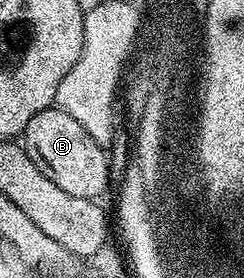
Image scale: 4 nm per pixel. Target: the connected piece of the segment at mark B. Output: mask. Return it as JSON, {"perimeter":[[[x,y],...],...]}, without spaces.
{"perimeter":[[[52,108],[37,112],[37,116],[33,116],[23,129],[21,142],[33,164],[37,164],[37,168],[41,168],[41,172],[57,184],[57,188],[69,192],[69,196],[99,200],[107,185],[112,185],[108,151],[97,145],[89,132],[85,132],[85,128],[81,128],[81,124],[65,110]]]}

